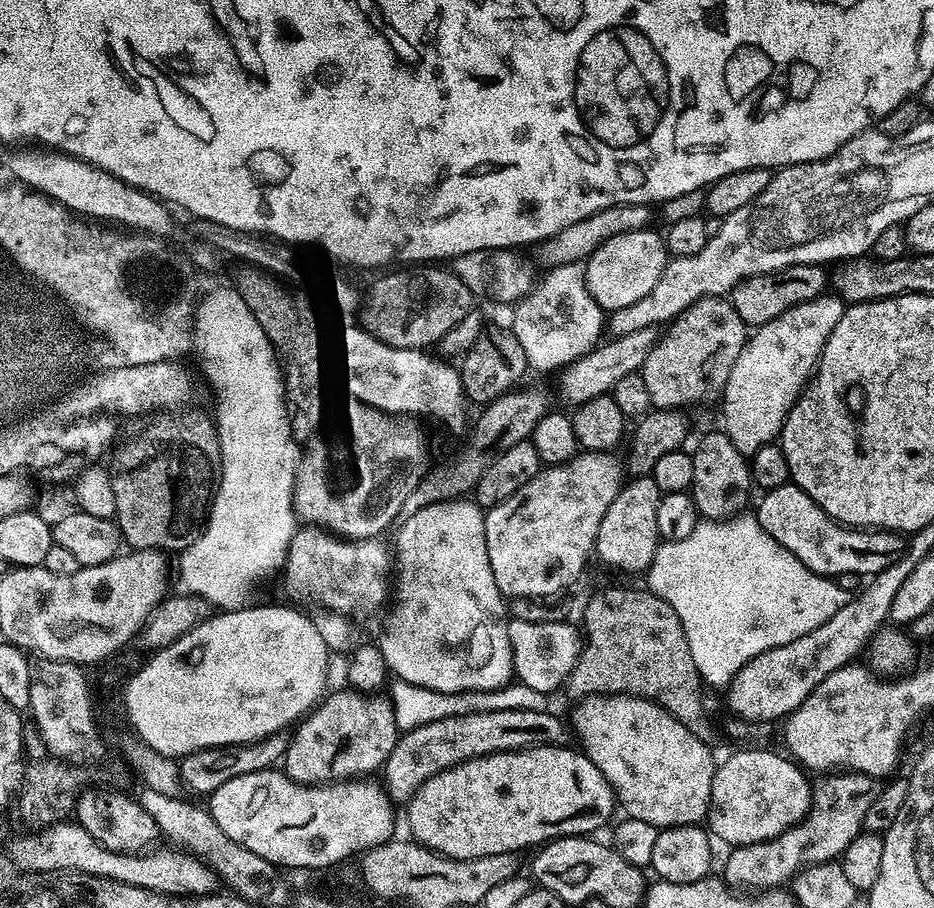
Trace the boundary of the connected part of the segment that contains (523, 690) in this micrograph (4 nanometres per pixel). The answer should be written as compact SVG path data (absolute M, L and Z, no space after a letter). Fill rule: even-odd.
M395 681L390 691L392 708L395 710L396 725L401 731L417 728L419 725L428 724L431 721L442 720L445 717L465 716L474 712L494 712L496 710L528 709L546 712L551 709L551 697L542 691L533 690L530 686L519 682L513 682L496 691L470 691L458 694L444 695L441 692L426 690L424 687L416 687L412 683Z

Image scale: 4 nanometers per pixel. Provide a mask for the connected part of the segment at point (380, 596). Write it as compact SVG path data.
M316 525L297 529L282 565L284 590L293 603L308 600L319 609L352 618L370 614L387 603L391 572L390 552L381 539L345 540Z

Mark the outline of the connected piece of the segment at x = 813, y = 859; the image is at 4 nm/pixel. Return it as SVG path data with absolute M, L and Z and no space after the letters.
M838 772L828 774L819 785L815 785L812 791L812 809L808 812L808 817L795 827L783 832L778 838L758 842L757 844L742 844L728 856L728 861L724 864L722 879L729 886L740 886L736 884L749 884L752 890L776 890L787 885L802 868L810 864L831 864L839 861L844 855L846 846L854 842L860 833L864 831L864 819L866 810L870 810L870 805L878 798L882 787L881 781L875 776L867 776L861 772Z

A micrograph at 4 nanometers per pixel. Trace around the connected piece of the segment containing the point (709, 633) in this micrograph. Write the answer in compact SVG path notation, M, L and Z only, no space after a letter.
M741 514L730 520L701 519L700 523L696 525L694 534L690 534L690 538L682 538L682 542L663 541L654 556L654 562L648 568L646 579L648 579L647 591L653 592L658 598L662 598L666 602L670 602L670 606L674 606L674 614L678 614L678 618L682 622L686 642L690 642L690 654L694 654L694 664L698 674L709 689L727 689L736 675L750 661L758 658L760 654L766 654L770 650L786 646L786 642L794 642L794 638L802 638L802 634L810 634L810 630L818 630L818 626L822 626L822 622L830 622L830 618L834 618L834 614L838 614L838 610L842 610L842 606L850 599L849 593L843 592L836 585L835 579L810 571L805 564L798 562L798 558L794 558L794 554L790 554L790 550L786 550L786 546L774 542L774 538L770 538L770 534L766 534L766 530L762 530L762 526L752 514Z

